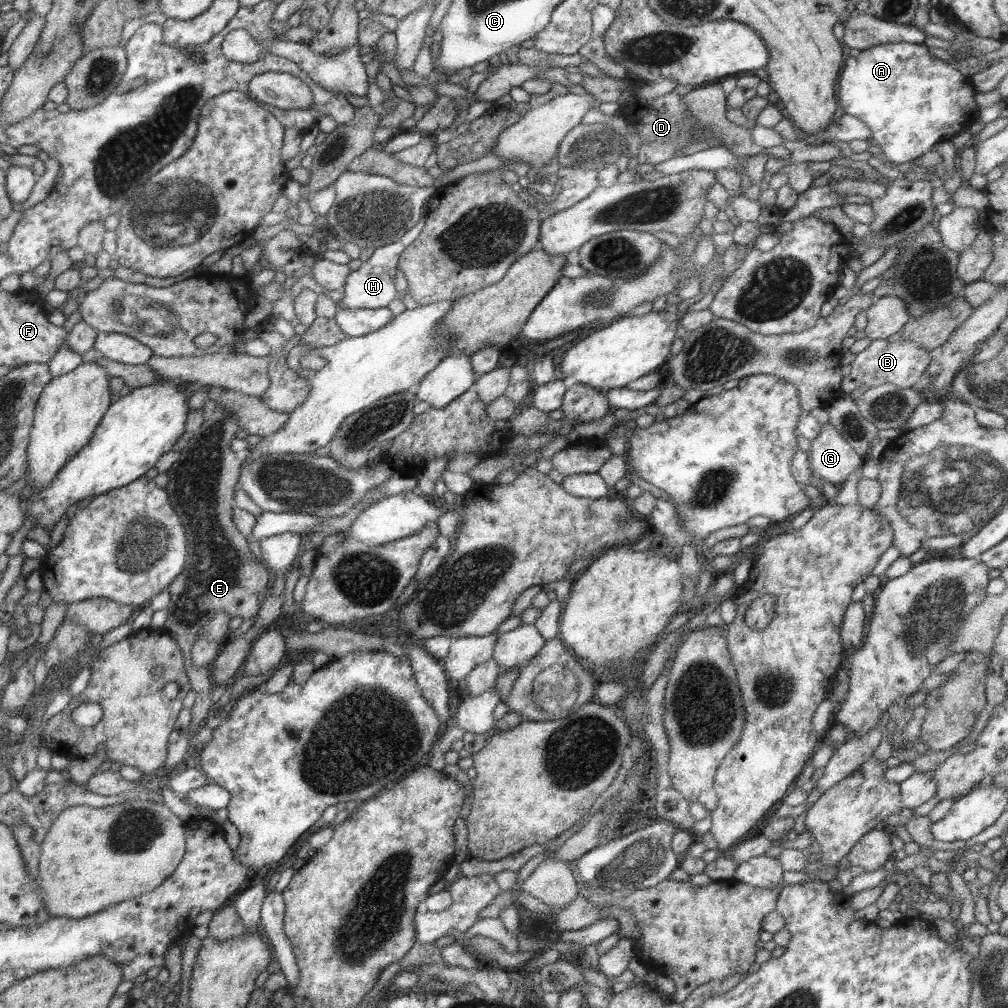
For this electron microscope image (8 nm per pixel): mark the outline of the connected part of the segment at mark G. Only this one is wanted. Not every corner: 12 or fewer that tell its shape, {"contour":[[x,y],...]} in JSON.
{"contour":[[829,424],[810,441],[813,477],[839,487],[865,461]]}

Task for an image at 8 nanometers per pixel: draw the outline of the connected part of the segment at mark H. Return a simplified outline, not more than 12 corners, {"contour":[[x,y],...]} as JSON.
{"contour":[[425,215],[399,240],[377,247],[350,272],[340,306],[381,308],[399,297],[394,286],[403,249]]}

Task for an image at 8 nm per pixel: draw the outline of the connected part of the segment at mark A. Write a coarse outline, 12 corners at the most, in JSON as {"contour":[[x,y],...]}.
{"contour":[[924,44],[852,52],[844,114],[907,163],[979,118],[975,90]]}

